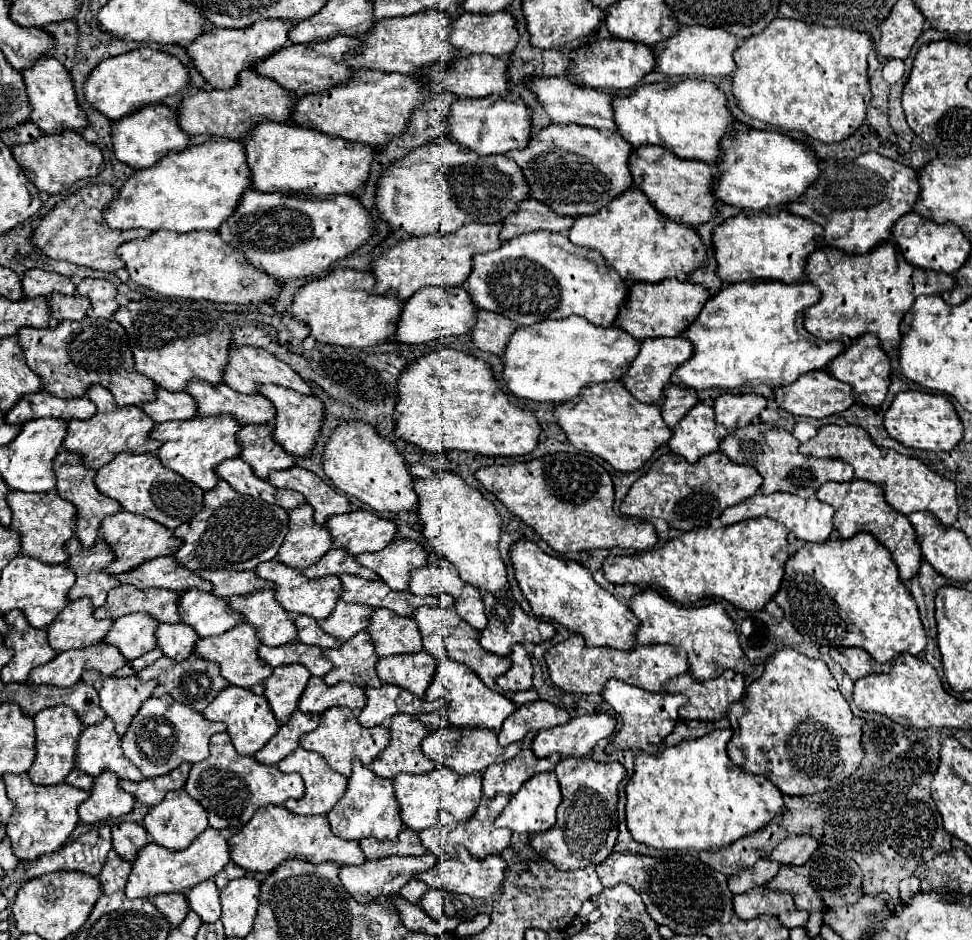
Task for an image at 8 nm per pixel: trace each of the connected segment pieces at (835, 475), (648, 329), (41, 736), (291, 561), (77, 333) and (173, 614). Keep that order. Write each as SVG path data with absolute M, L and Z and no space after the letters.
M748 423L740 429L730 431L722 441L720 441L720 451L728 455L736 463L752 465L764 479L762 483L762 493L770 495L776 491L788 491L798 497L814 497L820 485L828 481L852 481L854 469L846 461L836 461L836 459L814 459L814 457L804 457L798 451L798 439L780 427L772 427L766 423Z
M664 279L660 283L634 283L628 289L628 299L620 307L620 315L614 325L624 329L634 339L642 341L648 337L680 337L688 323L692 323L710 293L696 283L686 279Z
M64 705L40 711L34 717L34 721L36 721L36 761L28 769L28 775L36 785L64 783L66 775L70 775L70 771L74 769L72 759L76 757L76 739L80 737L84 725L80 723L80 719L76 719L76 713Z
M308 503L292 509L288 523L288 535L280 545L280 563L304 571L306 567L318 563L328 549L332 549L332 535L326 527L314 521L314 511Z
M92 319L84 321L60 321L58 327L22 327L18 331L20 345L26 355L26 363L44 379L46 391L56 397L82 397L94 383L104 385L120 407L142 405L156 399L158 387L152 379L136 373L134 357L126 341L126 331L114 319Z
M118 585L108 593L106 605L94 611L96 619L118 619L128 613L146 611L160 623L180 623L180 593L168 589L136 589L132 585Z

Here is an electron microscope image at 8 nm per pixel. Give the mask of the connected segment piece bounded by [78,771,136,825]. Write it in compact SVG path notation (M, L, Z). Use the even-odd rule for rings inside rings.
M104 771L96 777L90 797L78 807L78 815L82 823L100 823L108 817L122 817L132 811L136 803L134 795L128 795L118 785L118 775Z

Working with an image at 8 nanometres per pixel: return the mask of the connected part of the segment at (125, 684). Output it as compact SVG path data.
M84 671L82 681L94 685L100 695L100 707L104 707L106 715L114 719L116 733L120 737L128 729L128 723L132 723L140 705L152 697L152 691L156 687L156 681L144 683L136 675L120 679L98 675L98 671Z

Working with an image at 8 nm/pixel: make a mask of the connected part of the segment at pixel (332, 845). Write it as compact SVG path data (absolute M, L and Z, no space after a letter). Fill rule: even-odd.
M268 805L256 811L256 815L230 839L232 861L246 871L272 873L286 859L304 859L320 865L336 861L338 865L362 865L366 861L358 841L344 841L330 831L326 817L300 817L290 813L284 805Z

